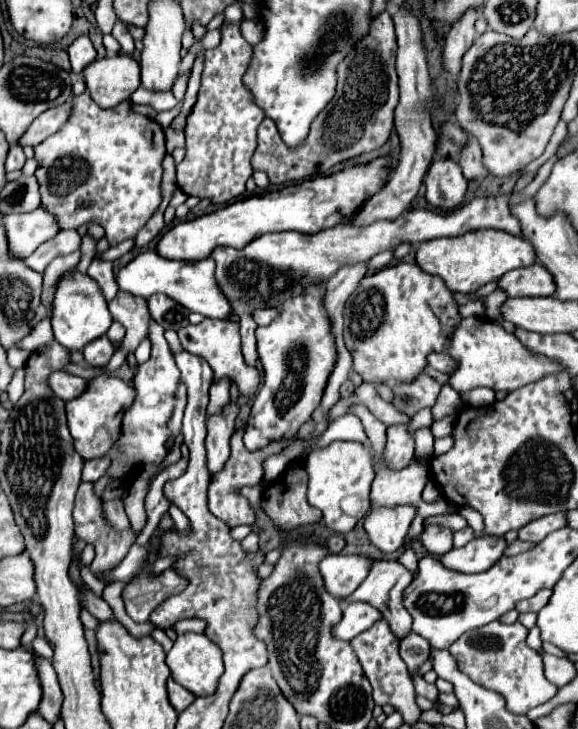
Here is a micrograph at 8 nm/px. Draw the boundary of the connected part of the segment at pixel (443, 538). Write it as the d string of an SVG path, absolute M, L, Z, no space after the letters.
M426 525L420 533L420 543L428 549L428 553L444 555L452 549L452 529L442 525Z

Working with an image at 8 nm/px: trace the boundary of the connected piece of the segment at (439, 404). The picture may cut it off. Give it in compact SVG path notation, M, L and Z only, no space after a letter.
M444 385L442 391L440 391L440 397L438 397L438 401L436 401L436 405L432 407L432 411L434 411L434 419L432 419L432 421L440 421L440 419L444 419L446 415L458 413L460 407L462 407L460 395L458 395L450 385Z

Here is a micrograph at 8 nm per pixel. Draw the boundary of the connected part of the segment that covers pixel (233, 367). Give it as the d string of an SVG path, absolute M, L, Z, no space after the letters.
M204 319L198 325L182 327L182 331L178 331L178 337L180 337L184 351L200 355L210 363L210 367L214 369L214 379L228 377L230 381L234 381L238 385L242 395L254 395L256 393L258 383L260 383L260 375L258 375L256 367L248 367L244 363L244 357L240 351L240 333L238 333L236 323L220 321L220 319Z

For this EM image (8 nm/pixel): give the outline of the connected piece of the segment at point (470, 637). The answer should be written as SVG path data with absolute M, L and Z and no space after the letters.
M492 621L464 633L448 651L462 673L466 673L474 683L500 693L506 699L506 709L520 713L520 707L538 707L558 693L558 687L544 677L542 657L526 645L526 635L528 629L518 621L512 625Z

